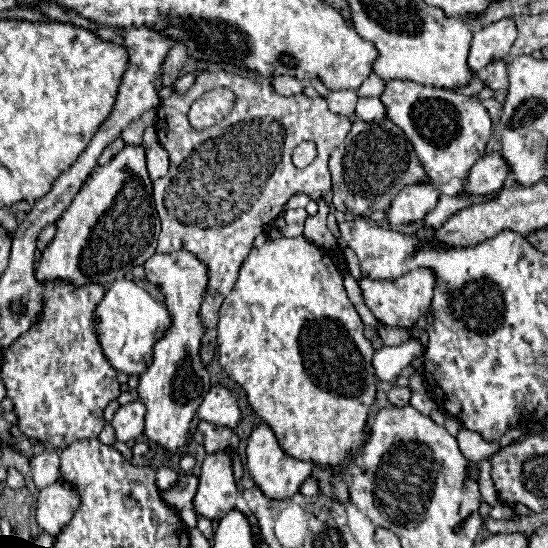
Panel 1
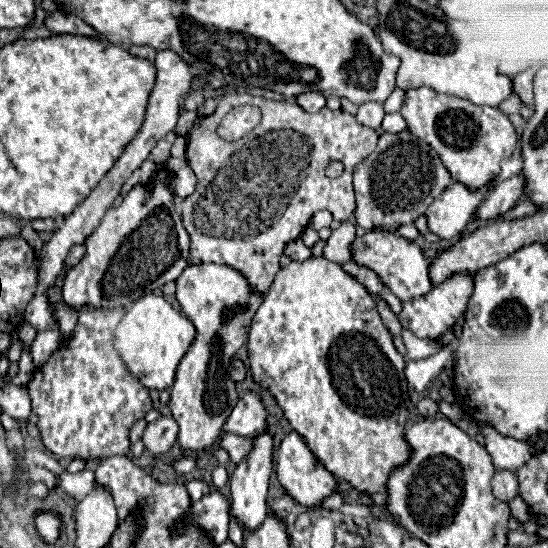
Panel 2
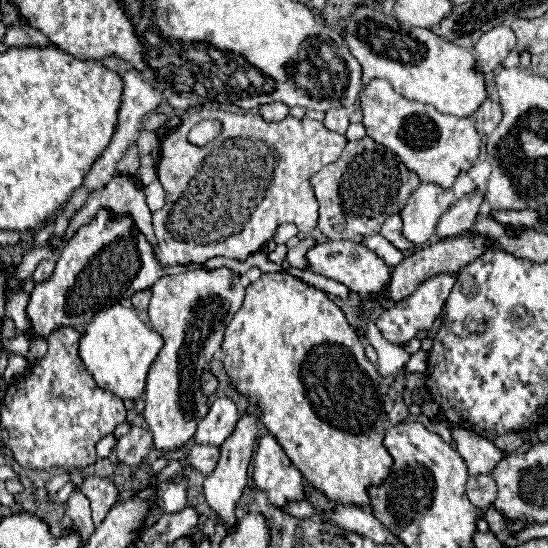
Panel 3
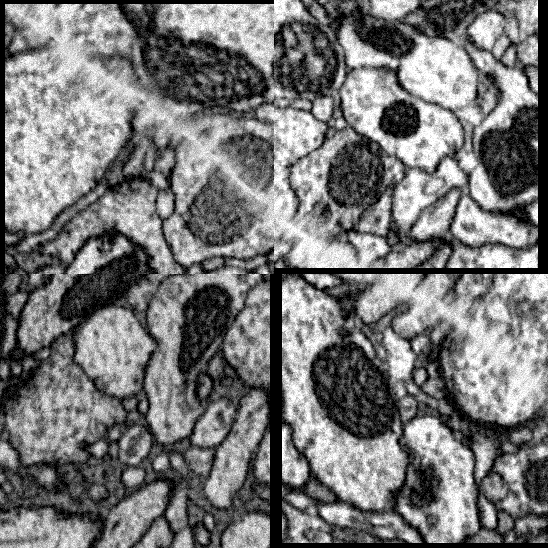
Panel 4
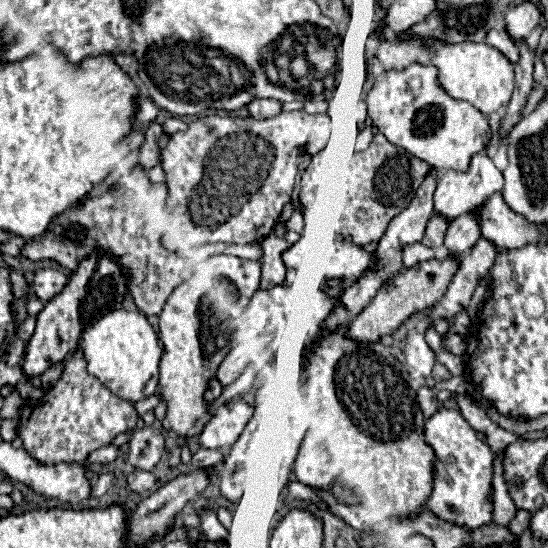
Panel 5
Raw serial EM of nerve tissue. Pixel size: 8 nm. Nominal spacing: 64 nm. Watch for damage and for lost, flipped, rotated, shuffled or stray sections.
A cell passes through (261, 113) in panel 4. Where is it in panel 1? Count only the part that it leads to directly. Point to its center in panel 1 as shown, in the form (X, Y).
(286, 86)

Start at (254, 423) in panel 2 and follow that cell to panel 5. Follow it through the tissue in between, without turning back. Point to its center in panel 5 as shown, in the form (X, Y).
(222, 433)

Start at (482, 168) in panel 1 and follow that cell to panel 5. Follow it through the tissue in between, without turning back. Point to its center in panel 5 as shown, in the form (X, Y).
(465, 232)

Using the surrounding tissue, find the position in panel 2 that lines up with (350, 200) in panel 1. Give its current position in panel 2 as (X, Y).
(378, 215)

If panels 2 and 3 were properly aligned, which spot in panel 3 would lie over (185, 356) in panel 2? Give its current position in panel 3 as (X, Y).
(157, 369)

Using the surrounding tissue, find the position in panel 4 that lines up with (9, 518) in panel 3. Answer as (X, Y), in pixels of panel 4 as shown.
(9, 521)

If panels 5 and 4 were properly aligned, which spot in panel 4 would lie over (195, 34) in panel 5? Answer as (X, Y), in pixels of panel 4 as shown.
(201, 36)

